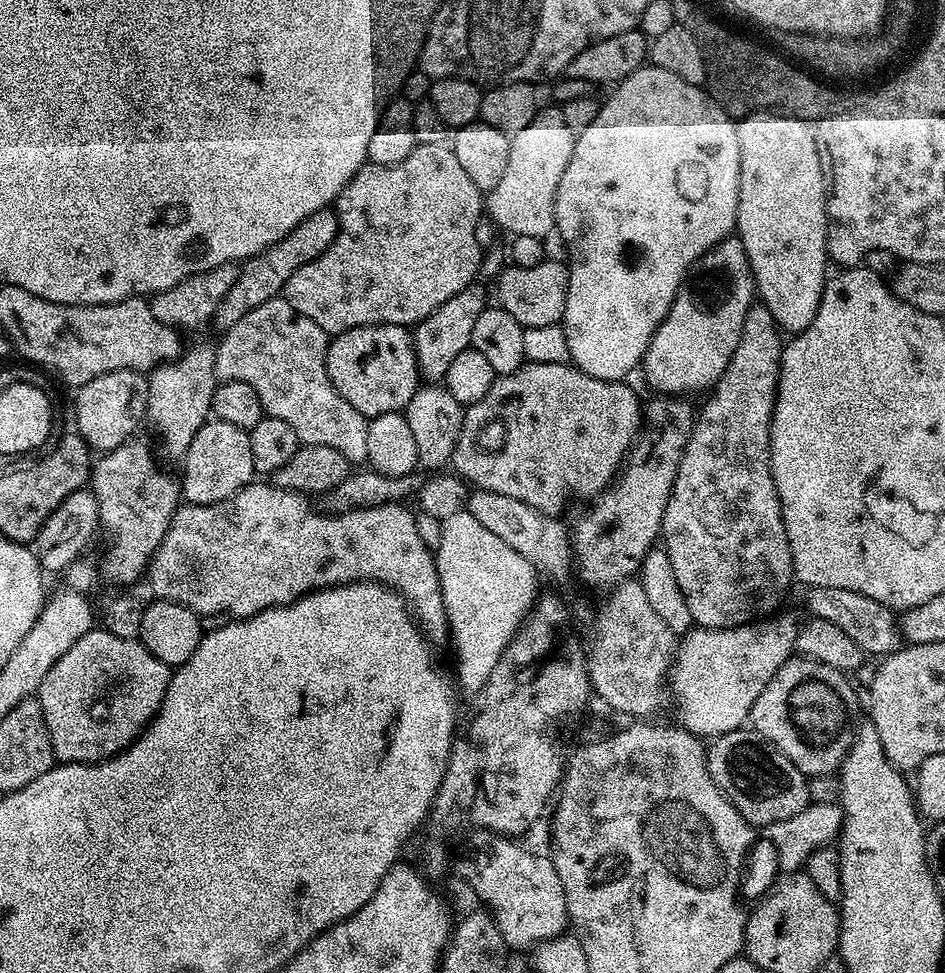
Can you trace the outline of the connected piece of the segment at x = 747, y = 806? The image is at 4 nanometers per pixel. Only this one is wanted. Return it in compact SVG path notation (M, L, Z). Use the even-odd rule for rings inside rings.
M755 730L722 732L707 745L710 778L728 795L737 810L754 826L767 826L794 818L810 803L809 777L799 772L770 741Z

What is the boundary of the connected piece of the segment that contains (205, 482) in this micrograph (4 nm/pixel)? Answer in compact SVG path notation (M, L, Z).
M212 418L201 426L198 434L190 442L190 446L182 453L184 460L184 484L182 480L182 496L190 504L217 504L229 500L234 494L241 492L248 484L253 483L256 467L254 458L250 458L250 438L245 429L230 426L230 422Z

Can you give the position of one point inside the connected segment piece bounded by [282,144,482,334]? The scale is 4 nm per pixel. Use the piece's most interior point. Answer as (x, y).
(376, 272)

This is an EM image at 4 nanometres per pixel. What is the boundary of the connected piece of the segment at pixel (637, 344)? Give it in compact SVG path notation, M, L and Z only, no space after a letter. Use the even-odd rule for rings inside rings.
M642 66L638 71L632 72L625 80L619 81L611 89L612 92L608 96L608 101L600 104L600 113L598 118L594 118L594 122L590 122L590 126L586 126L586 130L582 130L576 136L576 145L572 151L570 158L570 166L566 166L566 174L562 174L562 182L558 182L558 190L556 191L556 226L555 231L560 232L560 236L564 239L564 244L568 247L568 256L572 259L572 264L567 265L568 269L568 293L566 294L566 310L562 327L566 334L566 342L568 343L568 355L571 363L580 371L585 372L588 376L593 376L599 380L614 380L617 382L625 379L624 375L631 370L632 367L639 365L644 359L644 353L648 350L648 343L652 341L652 336L658 330L658 326L666 318L666 314L670 310L670 306L674 302L674 298L680 289L680 283L684 281L684 275L689 268L695 264L696 259L702 254L706 254L706 250L710 250L718 242L725 240L727 236L733 235L736 226L736 210L738 208L738 182L740 181L740 159L738 158L738 130L736 129L736 120L720 107L712 96L701 85L691 84L682 78L678 78L678 74L670 74L670 70L662 70L655 66Z

